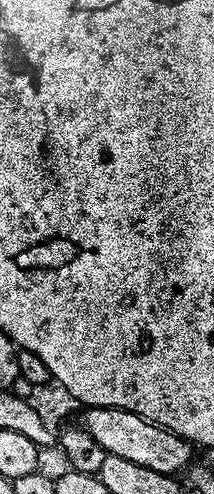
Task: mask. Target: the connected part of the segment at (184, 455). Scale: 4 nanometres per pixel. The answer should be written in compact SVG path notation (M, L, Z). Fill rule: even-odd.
M87 407L84 427L100 446L104 446L107 456L128 458L128 462L136 462L136 466L148 466L148 470L156 470L160 474L174 476L190 467L195 459L195 445L167 428L159 428L151 420L132 414L119 408ZM194 456L194 457L193 457ZM179 471L179 472L178 472Z

